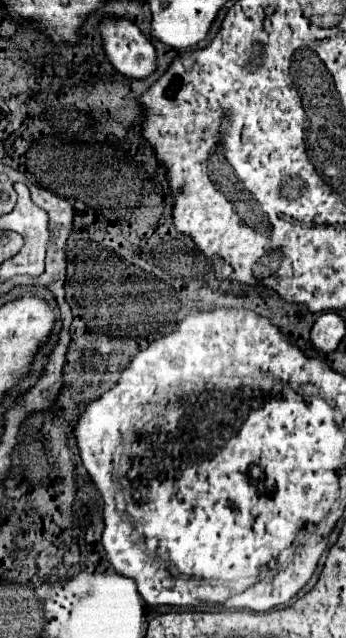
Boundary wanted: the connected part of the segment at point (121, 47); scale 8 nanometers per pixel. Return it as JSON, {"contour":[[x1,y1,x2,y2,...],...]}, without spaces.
{"contour":[[105,18,101,22,101,34,103,34,103,46,105,52,111,60,111,64,125,74,127,78,135,78,135,80,143,80,149,74,153,74,157,70,157,52,153,48,153,44,139,32,139,28,129,22,129,20,117,20,117,18]]}

